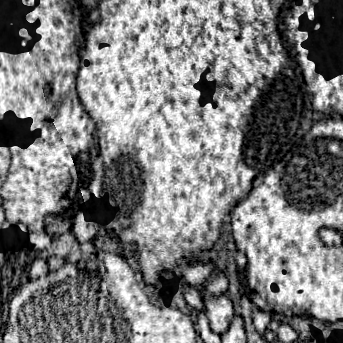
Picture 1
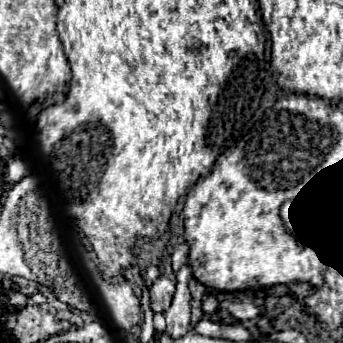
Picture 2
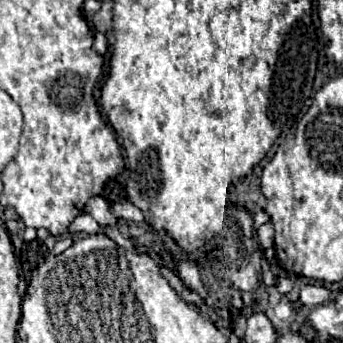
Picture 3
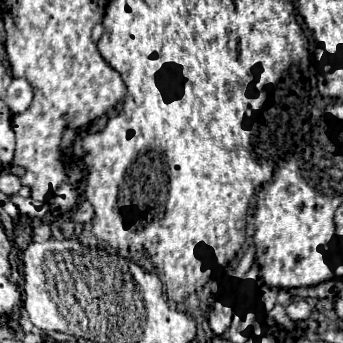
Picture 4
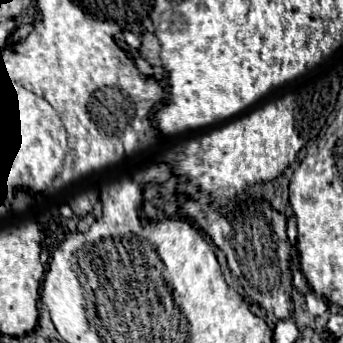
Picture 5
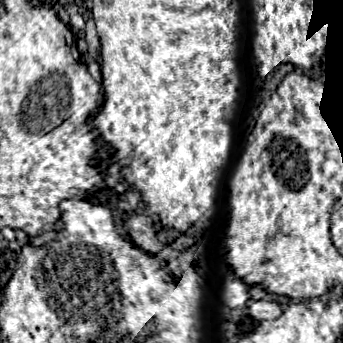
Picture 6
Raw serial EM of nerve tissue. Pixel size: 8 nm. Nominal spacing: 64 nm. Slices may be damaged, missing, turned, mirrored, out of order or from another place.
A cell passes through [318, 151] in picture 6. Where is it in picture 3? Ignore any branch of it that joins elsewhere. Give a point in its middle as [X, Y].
[328, 187]

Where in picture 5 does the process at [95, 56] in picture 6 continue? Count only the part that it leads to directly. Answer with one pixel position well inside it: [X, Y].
[150, 49]

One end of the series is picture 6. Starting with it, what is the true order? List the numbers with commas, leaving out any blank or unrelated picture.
6, 5, 3, 1, 2, 4

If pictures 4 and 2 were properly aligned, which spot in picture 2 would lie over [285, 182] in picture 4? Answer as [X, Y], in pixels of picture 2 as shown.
[223, 174]

